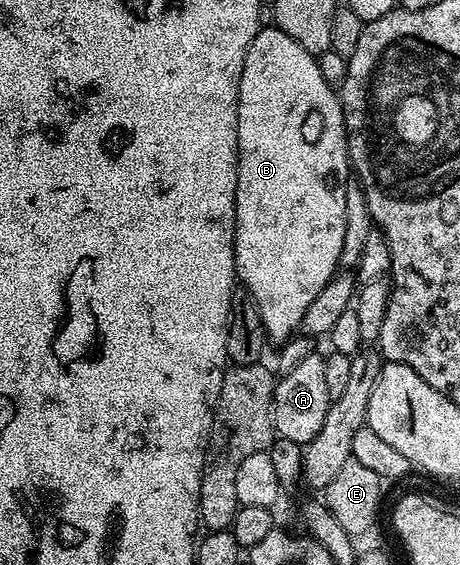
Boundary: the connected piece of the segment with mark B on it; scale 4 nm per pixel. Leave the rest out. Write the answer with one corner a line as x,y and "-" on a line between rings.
272,25
262,26
255,41
247,49
247,57
243,61
243,77
239,81
239,97
237,98
237,192
235,193
235,233
233,234
233,260
237,266
235,272
240,286
246,287
255,301
265,326
266,336
270,340
284,341
300,328
303,317
307,313
307,305
319,297
323,285
330,283
338,274
340,249
343,247
344,233
344,199
342,188
333,187
329,178
334,175
341,181
348,180
351,175
349,166
349,140
345,138
345,118
341,112
341,100
338,92
327,81
323,81
323,73
319,73
317,56
307,53
299,41
291,41
287,33
283,33

